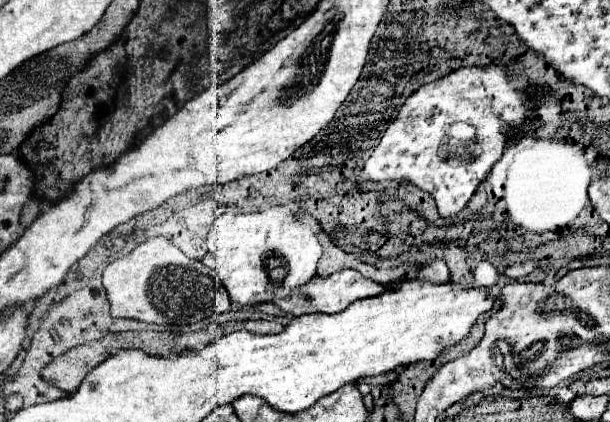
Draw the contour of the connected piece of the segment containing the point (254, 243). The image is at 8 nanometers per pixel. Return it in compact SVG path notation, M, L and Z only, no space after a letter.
M273 206L255 214L221 214L207 236L207 248L215 258L217 276L239 306L287 298L289 292L317 276L315 264L317 254L321 254L317 236L293 216L289 206Z

